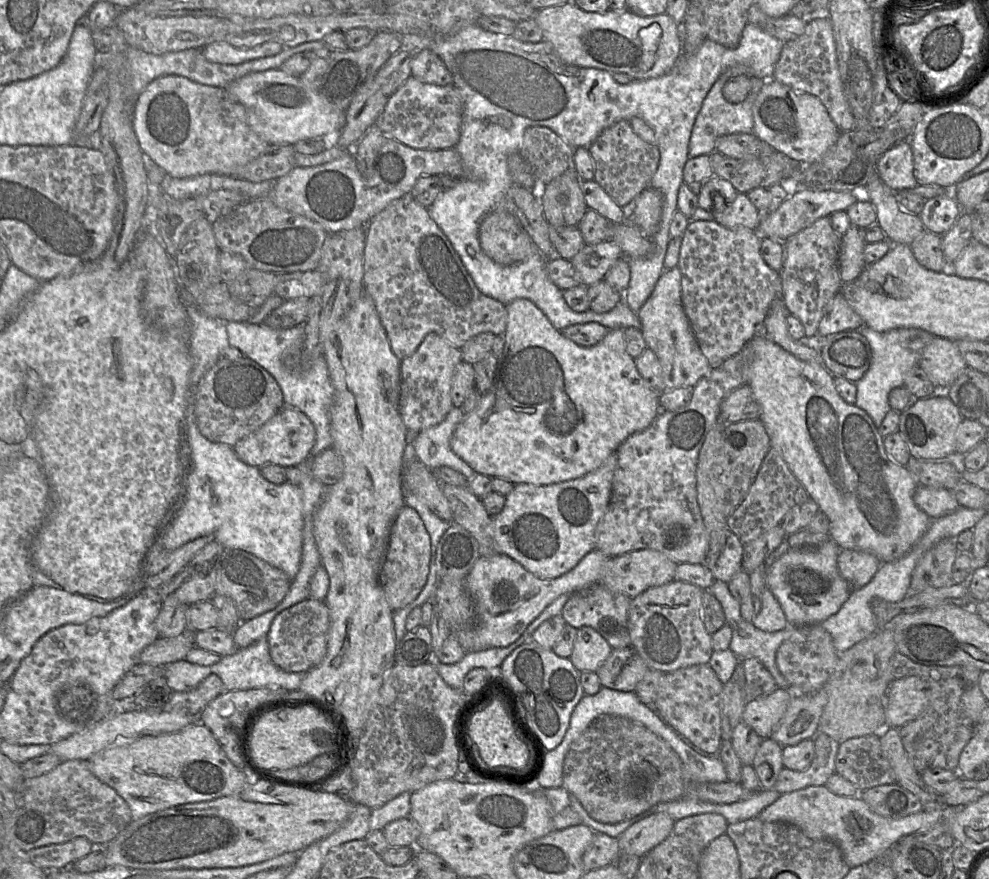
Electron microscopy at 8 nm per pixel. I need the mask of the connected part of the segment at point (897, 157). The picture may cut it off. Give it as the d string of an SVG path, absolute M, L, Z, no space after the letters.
M909 139L896 143L880 157L877 175L893 191L911 190L919 185L914 177L914 158Z

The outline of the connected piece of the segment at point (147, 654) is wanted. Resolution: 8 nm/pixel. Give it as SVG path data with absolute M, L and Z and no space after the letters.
M187 629L176 637L159 637L145 647L138 657L141 664L166 666L184 660L187 653L195 646L195 632Z

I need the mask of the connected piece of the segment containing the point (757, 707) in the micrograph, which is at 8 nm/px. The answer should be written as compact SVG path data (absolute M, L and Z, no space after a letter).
M777 688L774 692L747 700L742 721L749 725L762 739L770 738L790 702L790 695L785 689Z

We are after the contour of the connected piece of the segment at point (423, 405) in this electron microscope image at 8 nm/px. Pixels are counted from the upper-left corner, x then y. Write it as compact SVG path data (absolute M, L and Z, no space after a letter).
M435 333L428 334L417 350L411 356L401 361L399 410L407 430L420 432L444 420L453 407L450 395L452 378L456 366L461 361L460 349L453 347L440 335Z

